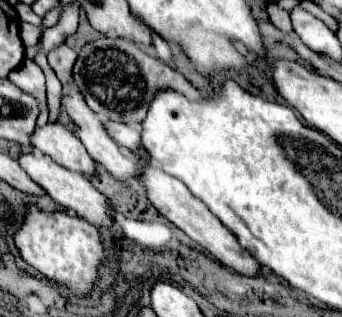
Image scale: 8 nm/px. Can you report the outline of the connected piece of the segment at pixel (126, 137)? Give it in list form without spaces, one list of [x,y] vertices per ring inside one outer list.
[[[104,122],[104,128],[116,144],[128,148],[130,152],[140,152],[144,148],[138,128],[132,128],[126,124],[116,124],[116,122]]]

